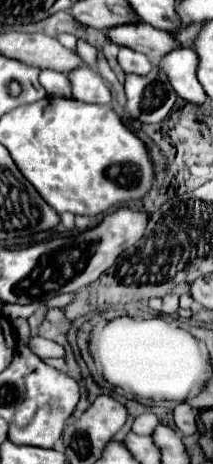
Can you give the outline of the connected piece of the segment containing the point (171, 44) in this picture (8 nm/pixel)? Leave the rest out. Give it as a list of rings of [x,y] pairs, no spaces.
[[[145,22],[115,26],[107,32],[119,46],[129,46],[141,54],[145,54],[153,64],[161,62],[165,54],[179,48],[179,42],[165,30],[153,28]]]

